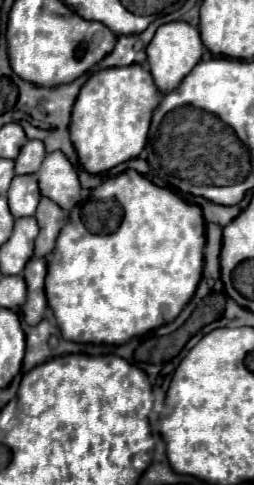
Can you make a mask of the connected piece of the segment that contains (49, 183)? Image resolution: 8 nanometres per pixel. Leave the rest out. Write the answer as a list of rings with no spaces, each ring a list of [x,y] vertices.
[[[62,152],[46,154],[38,170],[38,188],[42,196],[54,200],[64,210],[72,210],[80,202],[82,188],[78,176]]]

